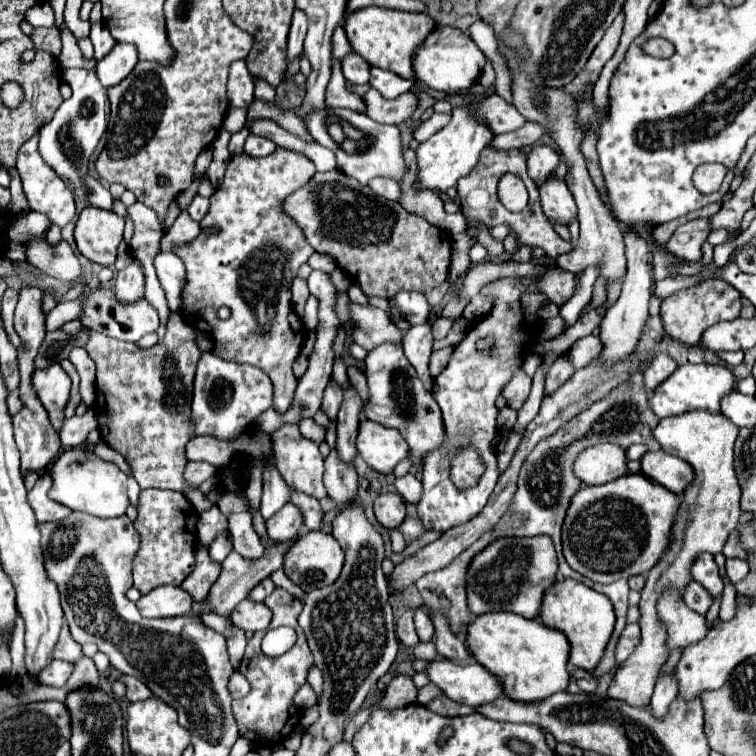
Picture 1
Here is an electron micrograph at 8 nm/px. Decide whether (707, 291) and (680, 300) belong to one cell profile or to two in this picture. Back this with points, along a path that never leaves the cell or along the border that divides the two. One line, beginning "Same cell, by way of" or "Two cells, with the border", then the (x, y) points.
Same cell, by way of (694, 297)

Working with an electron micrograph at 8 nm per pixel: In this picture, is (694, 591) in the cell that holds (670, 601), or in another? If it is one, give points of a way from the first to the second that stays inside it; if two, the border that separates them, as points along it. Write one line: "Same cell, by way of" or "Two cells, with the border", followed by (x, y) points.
Two cells, with the border (682, 595), (683, 599), (685, 600), (685, 603), (688, 605), (688, 608), (691, 608), (693, 611), (696, 611), (701, 615), (706, 615)

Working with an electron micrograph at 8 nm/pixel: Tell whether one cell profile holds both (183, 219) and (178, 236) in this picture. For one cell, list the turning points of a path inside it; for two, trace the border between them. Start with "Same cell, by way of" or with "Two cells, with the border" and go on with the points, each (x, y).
Same cell, by way of (178, 228)

